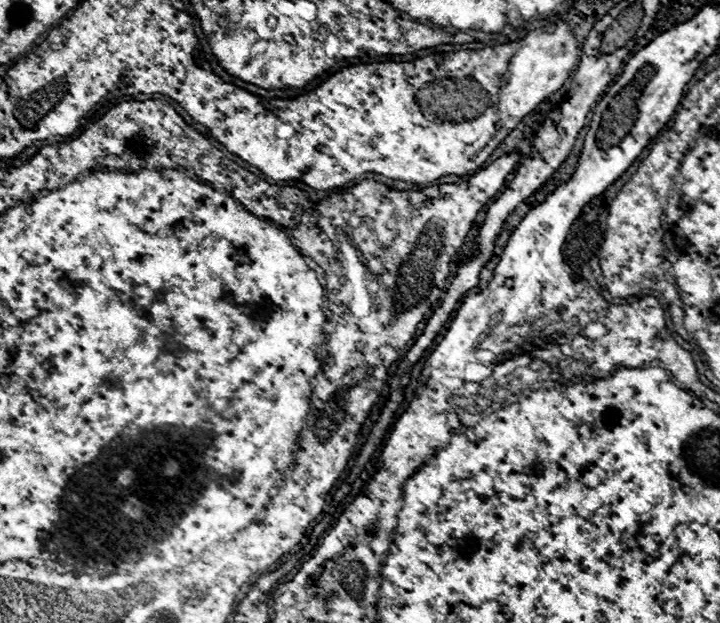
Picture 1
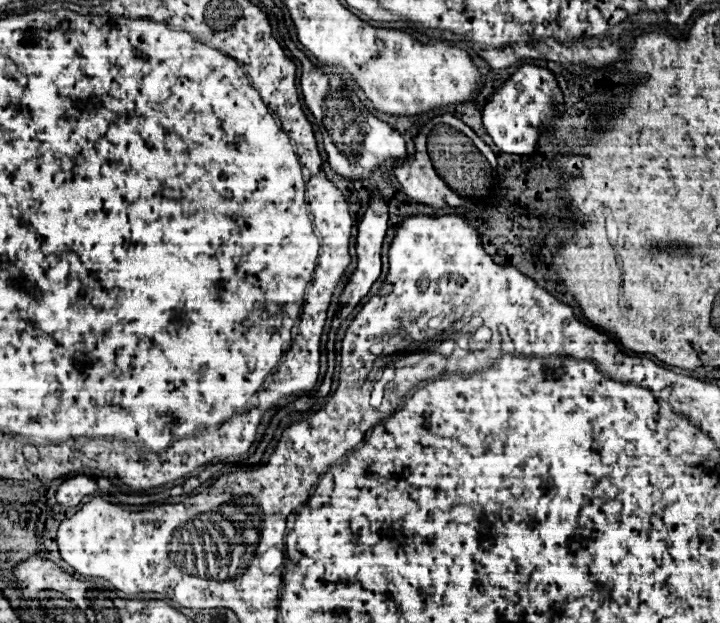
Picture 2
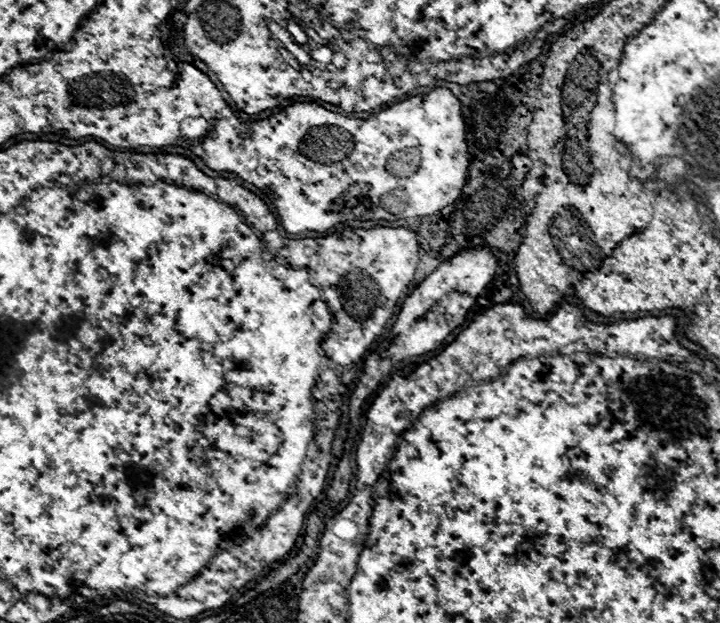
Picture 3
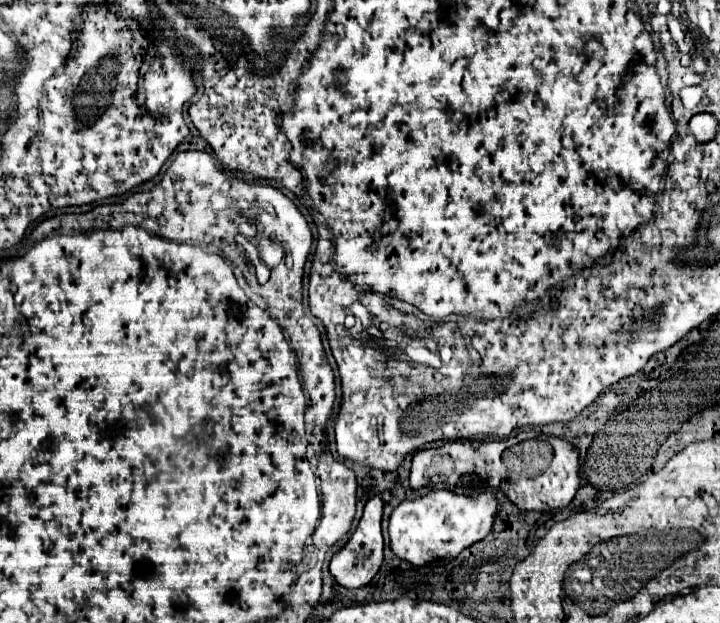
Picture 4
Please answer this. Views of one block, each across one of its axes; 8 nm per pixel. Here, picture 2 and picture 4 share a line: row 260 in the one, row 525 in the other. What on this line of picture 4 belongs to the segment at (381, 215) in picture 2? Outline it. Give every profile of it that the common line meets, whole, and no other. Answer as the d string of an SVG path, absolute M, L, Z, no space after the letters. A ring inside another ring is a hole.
M372 496L364 506L364 514L358 522L358 528L354 530L354 534L350 536L346 546L332 556L330 572L332 572L332 576L336 578L336 582L340 586L344 586L344 588L362 588L380 570L384 554L384 539L382 532L380 532L380 520L382 520L383 510L384 503L380 500L380 496Z

